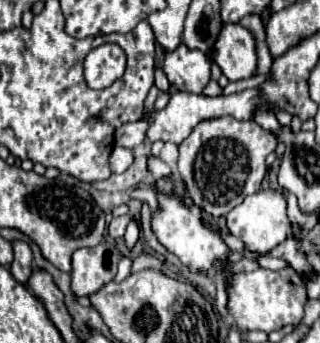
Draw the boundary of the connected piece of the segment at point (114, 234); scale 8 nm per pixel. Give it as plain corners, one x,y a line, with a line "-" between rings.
128,216
112,218
112,222
108,224
108,236
110,236
110,238
114,238
114,240
116,240
116,238
122,238
128,222
130,222
130,218
128,218

